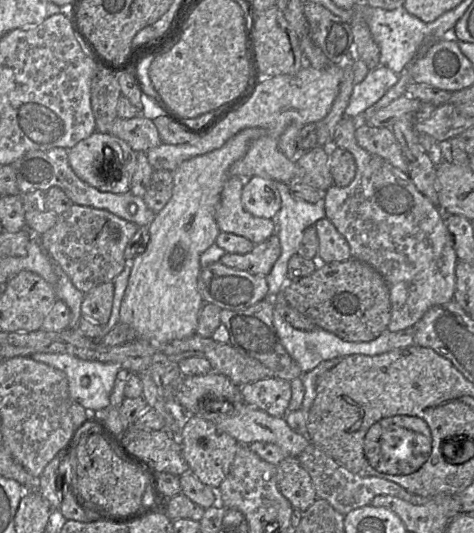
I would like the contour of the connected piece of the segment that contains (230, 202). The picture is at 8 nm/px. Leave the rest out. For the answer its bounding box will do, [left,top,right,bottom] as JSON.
[215,176,275,245]

